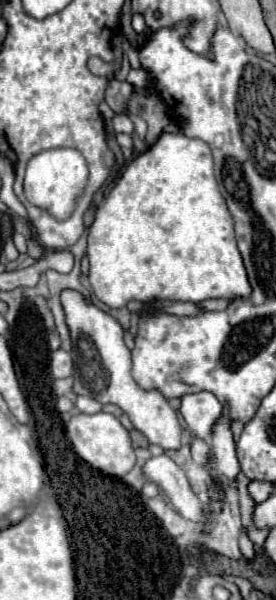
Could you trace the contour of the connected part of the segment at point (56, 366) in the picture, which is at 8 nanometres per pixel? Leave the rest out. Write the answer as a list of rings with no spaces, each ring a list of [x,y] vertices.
[[[57,349],[53,355],[51,355],[51,375],[55,379],[65,379],[73,373],[73,361],[71,361],[71,355],[63,349]]]

